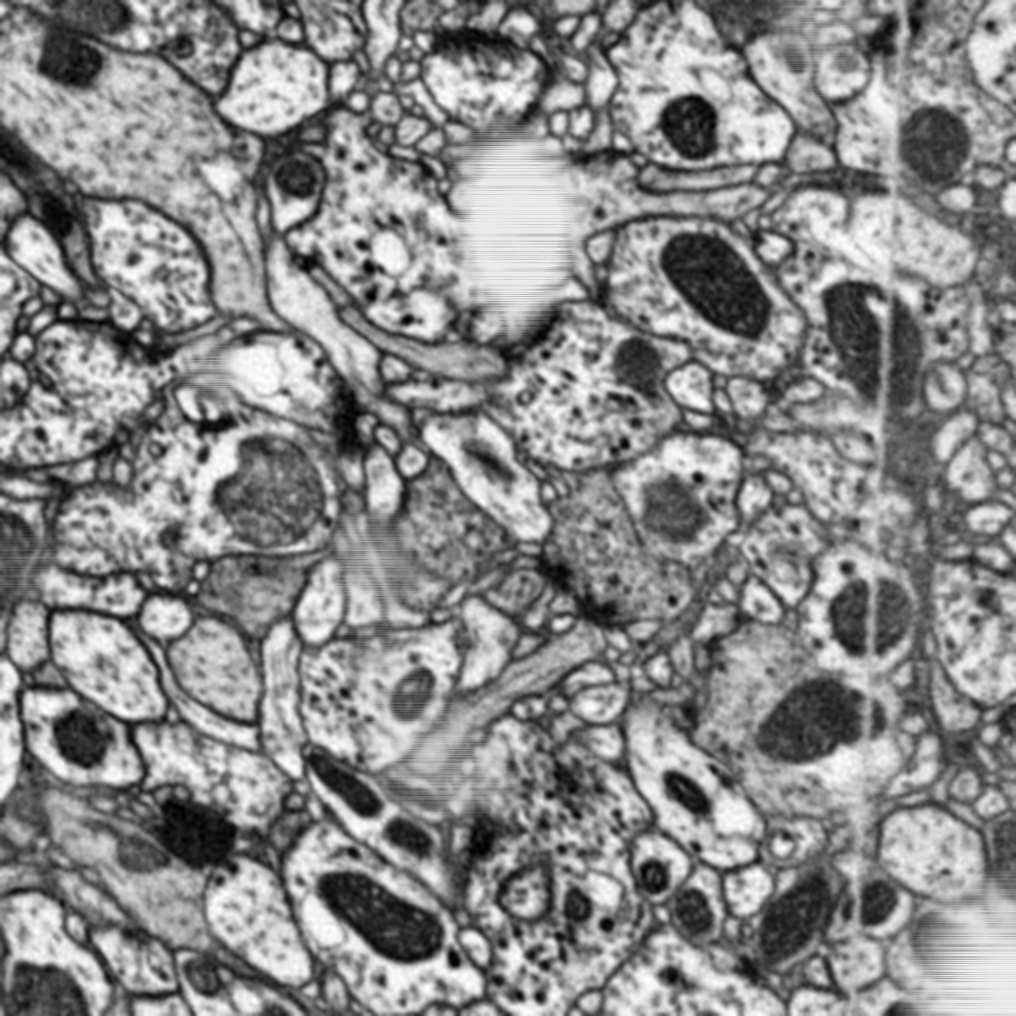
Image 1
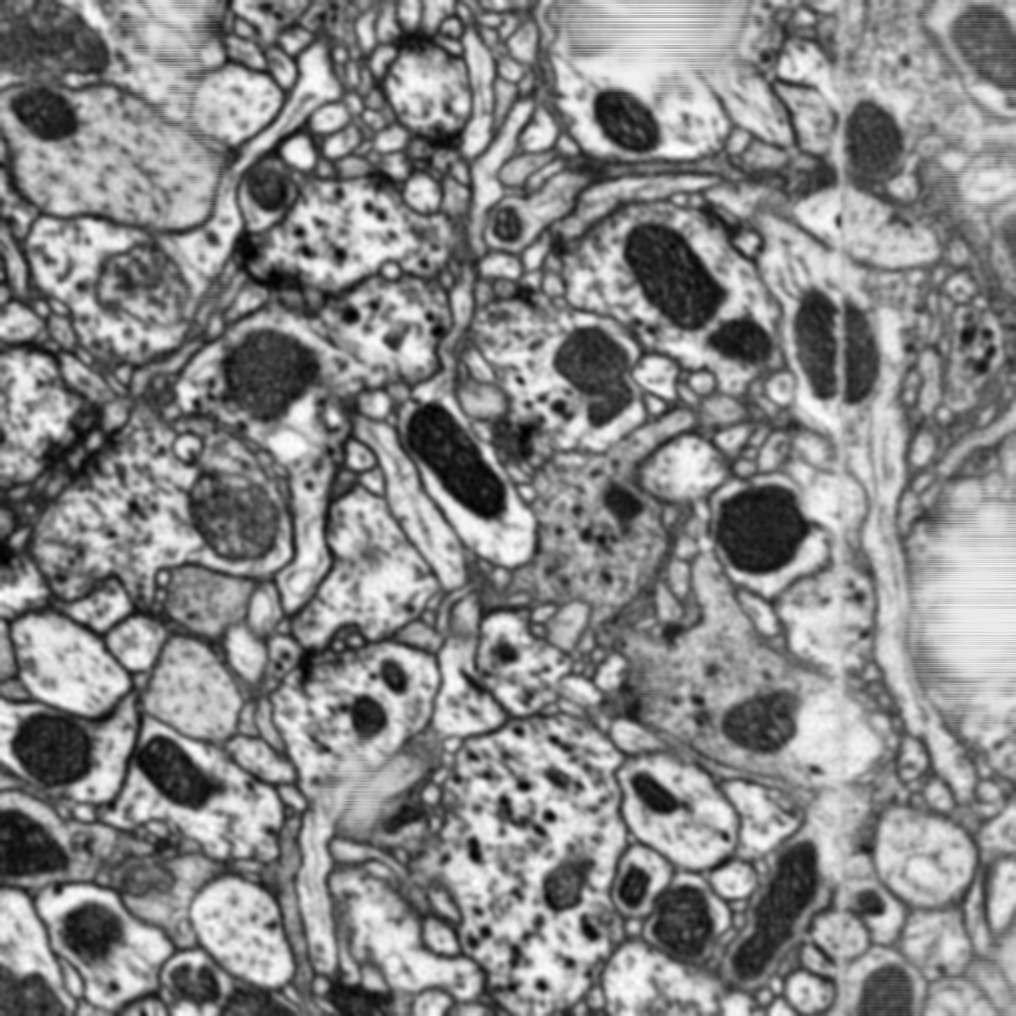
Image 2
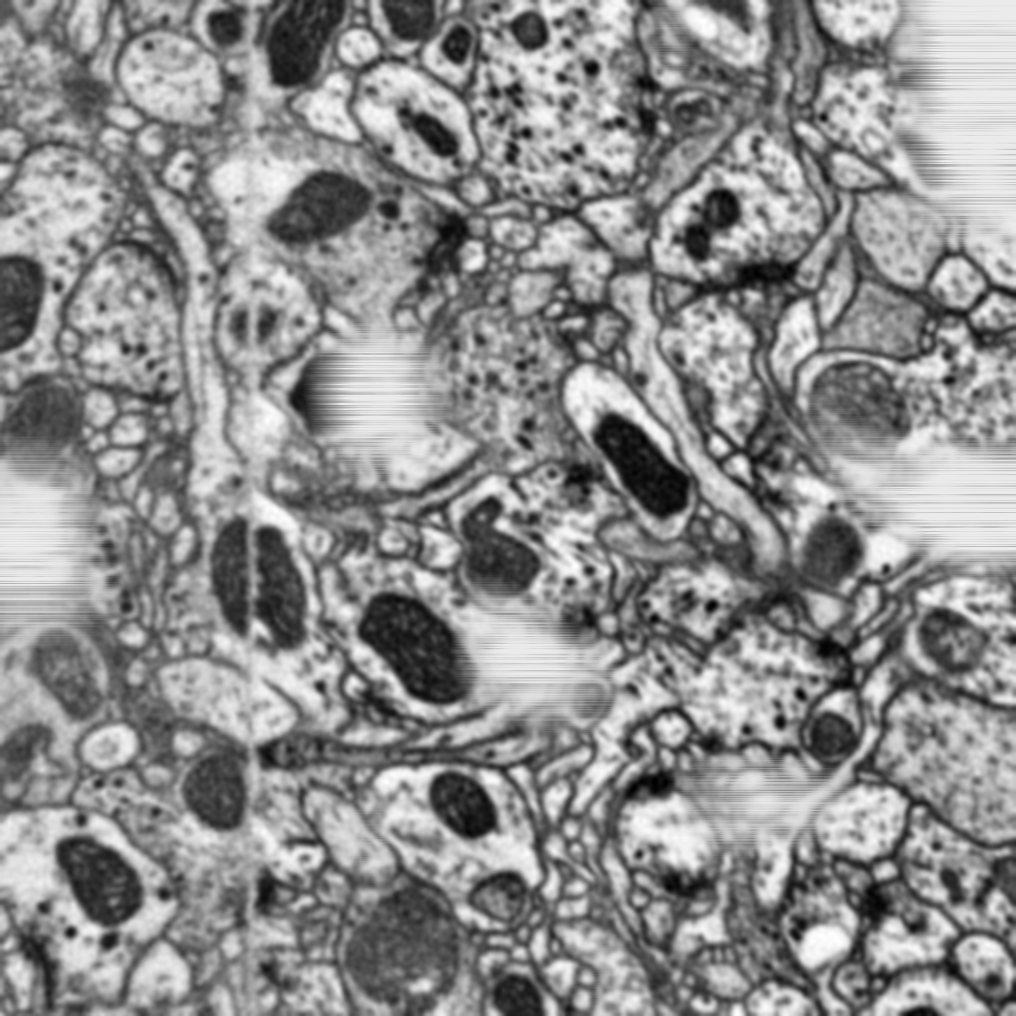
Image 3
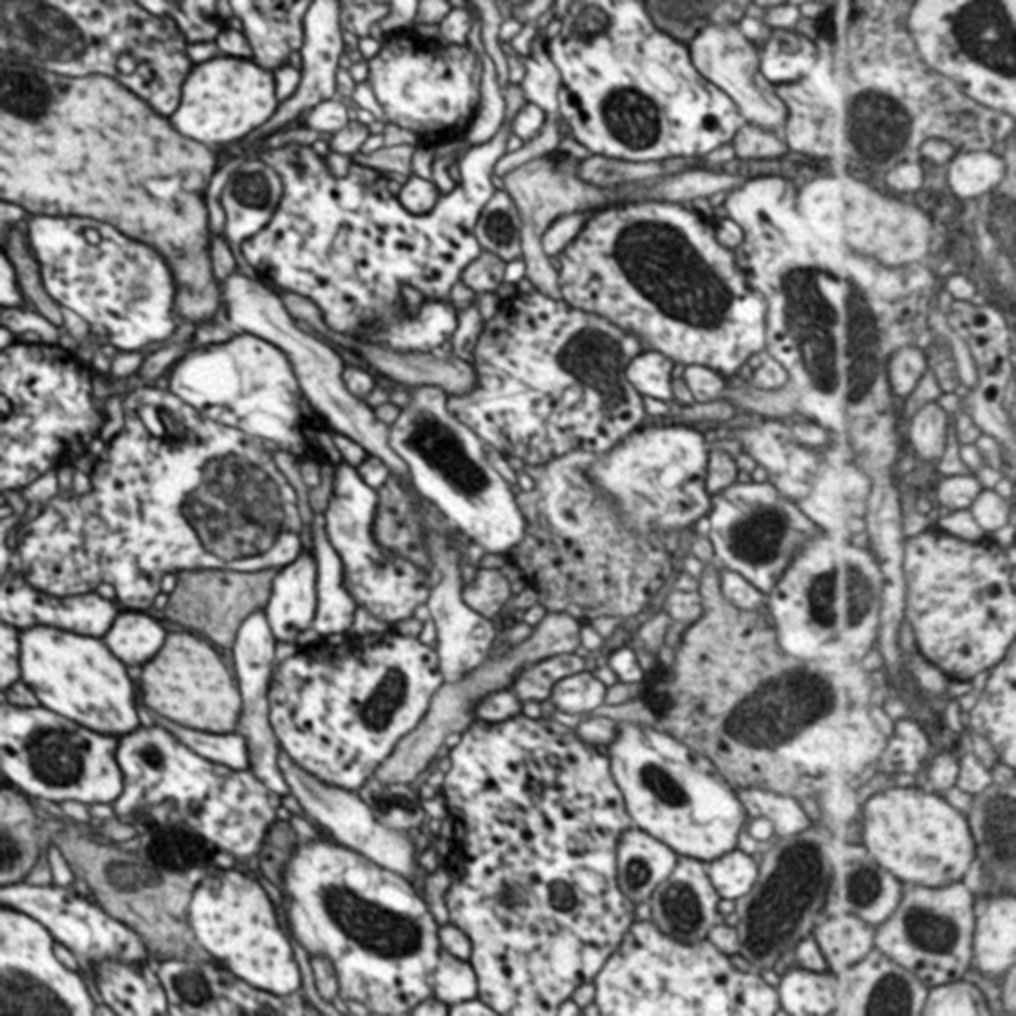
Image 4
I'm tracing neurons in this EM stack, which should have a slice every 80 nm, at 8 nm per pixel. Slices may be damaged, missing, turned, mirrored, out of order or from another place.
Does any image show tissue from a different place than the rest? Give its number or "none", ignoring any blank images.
none

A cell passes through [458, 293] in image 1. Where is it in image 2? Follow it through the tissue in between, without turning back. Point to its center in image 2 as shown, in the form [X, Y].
[339, 232]

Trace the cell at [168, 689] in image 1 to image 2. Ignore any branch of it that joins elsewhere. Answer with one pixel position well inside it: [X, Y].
[255, 756]

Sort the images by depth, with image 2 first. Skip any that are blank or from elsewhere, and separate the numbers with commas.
2, 3, 4, 1

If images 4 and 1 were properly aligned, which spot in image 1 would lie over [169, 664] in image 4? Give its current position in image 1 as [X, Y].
[196, 650]

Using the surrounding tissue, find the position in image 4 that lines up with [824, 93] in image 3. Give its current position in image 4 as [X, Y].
[268, 831]

